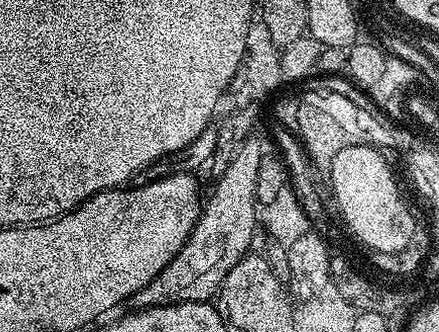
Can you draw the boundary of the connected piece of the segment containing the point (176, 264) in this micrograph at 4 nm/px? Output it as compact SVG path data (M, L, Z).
M250 147L248 149L242 150L238 158L232 160L228 167L225 169L222 176L219 177L215 187L214 193L206 197L206 200L202 205L202 212L198 220L196 220L196 226L192 228L192 234L186 239L186 243L182 247L182 251L178 251L178 255L174 255L174 259L170 263L166 263L166 267L162 267L162 271L158 271L158 275L154 275L154 279L150 279L150 283L146 283L146 287L142 287L142 291L138 291L130 298L130 305L133 310L137 309L149 309L151 305L177 305L183 301L207 301L211 302L213 298L217 296L220 292L221 283L225 281L226 275L229 274L230 268L234 267L234 264L241 261L244 256L247 256L251 250L251 243L254 237L255 229L258 229L258 218L256 215L256 174L258 172L260 160L258 158L258 152Z

